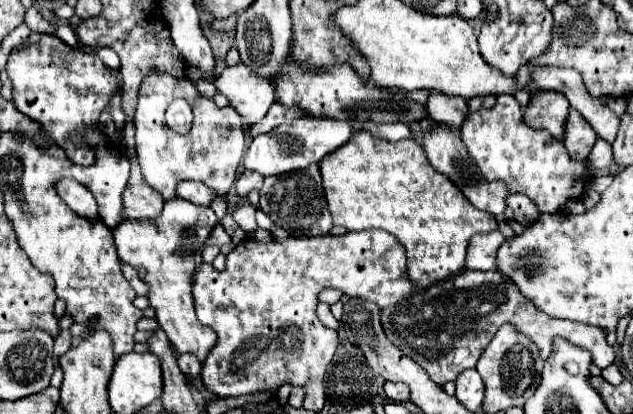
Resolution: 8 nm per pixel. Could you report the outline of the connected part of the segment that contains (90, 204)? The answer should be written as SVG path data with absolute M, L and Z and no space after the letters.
M61 178L61 180L57 180L55 188L57 188L59 196L63 198L63 202L71 210L75 210L79 216L85 216L89 220L97 220L99 218L95 198L83 184L79 184L73 178Z

